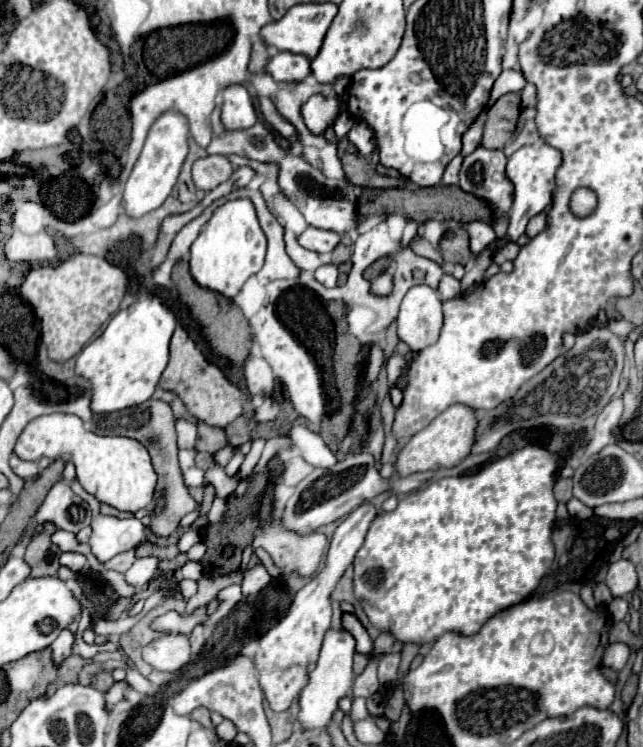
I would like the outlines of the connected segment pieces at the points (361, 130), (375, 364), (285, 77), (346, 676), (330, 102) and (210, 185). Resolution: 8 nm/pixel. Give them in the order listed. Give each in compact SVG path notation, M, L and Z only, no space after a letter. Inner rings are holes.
M355 122L353 124L353 128L349 132L349 140L357 146L357 150L363 156L371 156L373 150L375 150L375 136L365 122Z
M373 344L371 352L369 352L369 368L367 368L367 382L369 384L377 384L377 374L381 370L383 364L383 350L379 344Z
M279 52L267 64L267 72L279 82L301 82L311 74L311 60L293 52Z
M329 630L325 640L323 640L323 648L319 654L319 662L315 666L315 670L309 674L307 686L301 692L299 698L299 712L293 718L295 724L301 730L323 730L331 718L333 712L339 708L339 700L349 696L351 686L353 686L353 654L355 654L355 640L349 632L345 630Z
M313 96L307 104L303 104L303 120L307 128L315 134L325 132L337 118L337 114L343 110L343 104L339 104L337 98L325 98L325 96Z
M205 156L193 164L193 182L197 188L209 192L233 174L235 166L227 156Z

